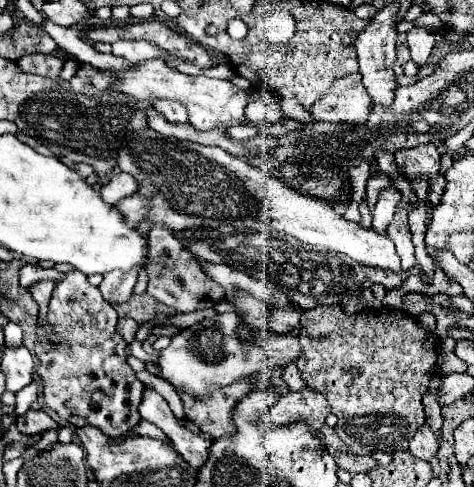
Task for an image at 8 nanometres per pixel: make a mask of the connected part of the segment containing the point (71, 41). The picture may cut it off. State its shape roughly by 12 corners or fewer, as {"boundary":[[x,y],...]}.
{"boundary":[[45,21],[43,29],[59,49],[81,63],[103,69],[129,65],[115,55],[101,55],[83,37],[79,27],[55,27]]}

